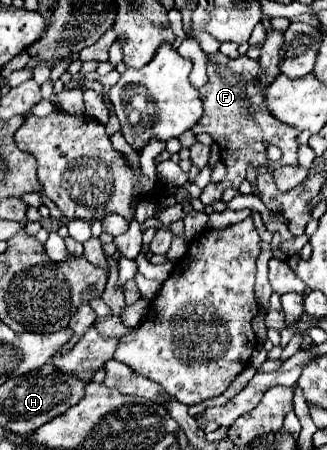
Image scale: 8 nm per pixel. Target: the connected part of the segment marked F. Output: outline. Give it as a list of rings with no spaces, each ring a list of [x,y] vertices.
[[[217,51],[215,55],[207,55],[209,81],[205,87],[199,89],[205,111],[191,131],[211,135],[211,139],[219,145],[219,155],[227,167],[227,175],[221,183],[209,183],[203,189],[201,201],[205,205],[213,205],[215,201],[219,201],[227,187],[239,189],[249,167],[267,165],[267,145],[277,145],[283,151],[283,159],[279,159],[279,165],[297,165],[299,131],[291,129],[291,125],[283,125],[281,121],[277,121],[277,117],[271,117],[265,105],[267,85],[259,85],[259,73],[259,61],[249,59],[247,55],[239,55],[237,59],[225,57],[221,51]]]

